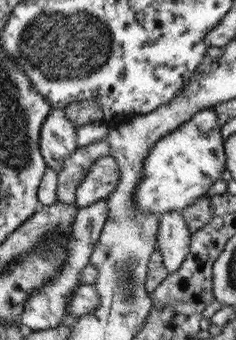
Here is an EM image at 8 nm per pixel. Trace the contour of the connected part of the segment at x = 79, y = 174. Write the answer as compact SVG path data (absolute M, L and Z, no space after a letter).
M105 139L77 148L64 160L60 172L56 174L56 202L69 204L75 201L75 190L88 174L96 158L108 156L108 141Z

